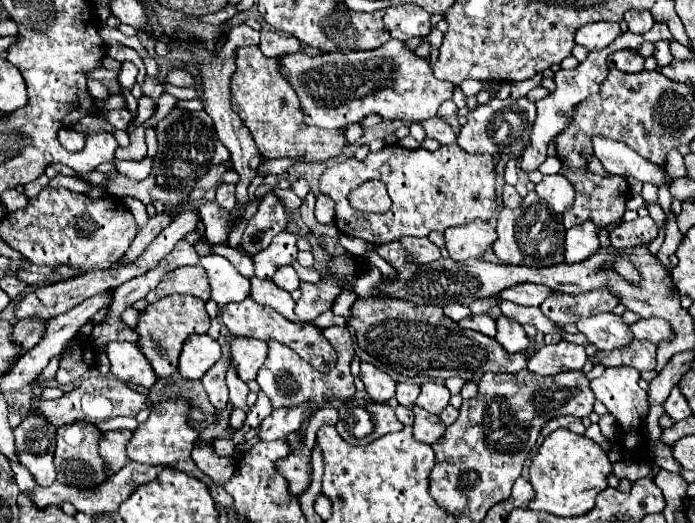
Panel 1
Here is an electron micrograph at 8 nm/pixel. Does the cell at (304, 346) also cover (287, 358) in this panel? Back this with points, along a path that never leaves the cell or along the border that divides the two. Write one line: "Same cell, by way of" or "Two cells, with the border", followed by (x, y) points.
Two cells, with the border (268, 342), (270, 340), (278, 341), (290, 347), (301, 359), (307, 361), (309, 365), (312, 365), (318, 371)

